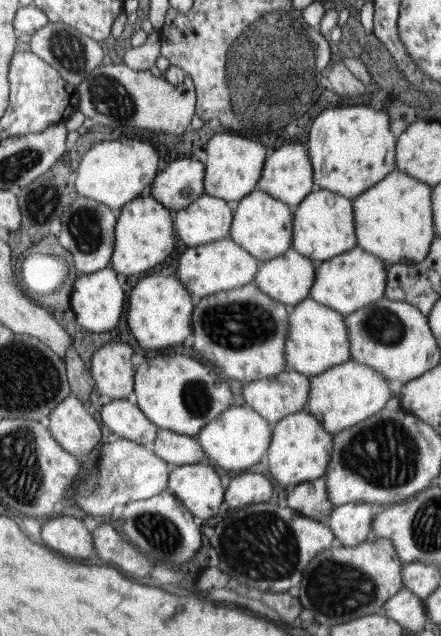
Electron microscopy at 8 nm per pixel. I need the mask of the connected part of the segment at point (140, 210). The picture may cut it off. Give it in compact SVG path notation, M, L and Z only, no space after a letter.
M149 193L127 203L119 211L118 225L115 230L115 253L110 259L110 267L120 274L135 275L167 263L171 253L181 243L175 233L175 210L165 207Z

